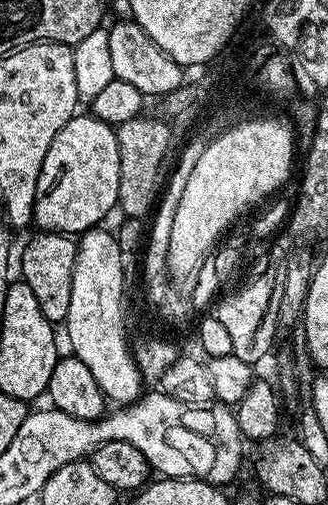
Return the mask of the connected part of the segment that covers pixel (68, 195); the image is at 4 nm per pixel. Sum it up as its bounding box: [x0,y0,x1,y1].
[33,112,120,236]

